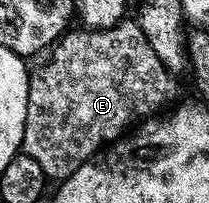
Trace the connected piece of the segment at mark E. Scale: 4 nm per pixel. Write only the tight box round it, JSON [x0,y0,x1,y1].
[21,18,175,182]

